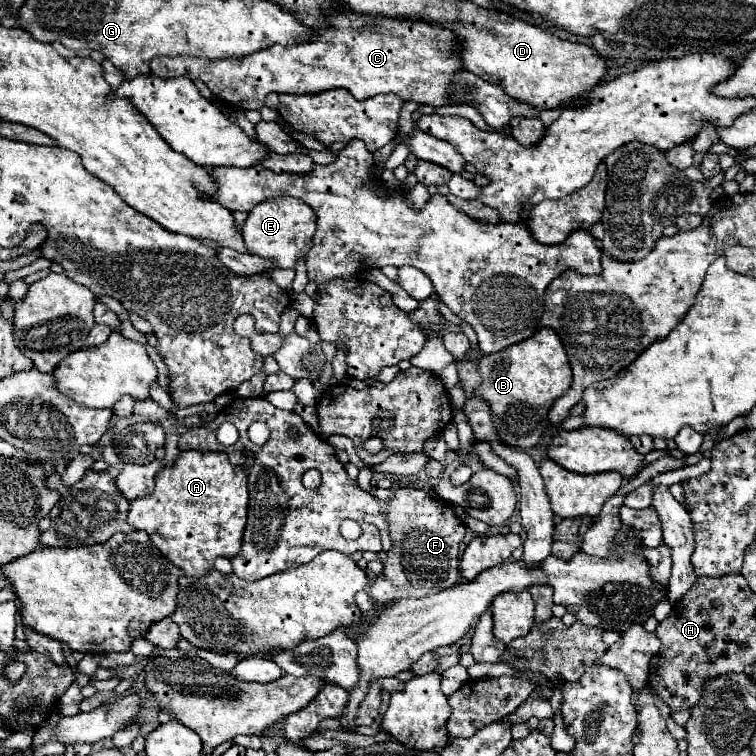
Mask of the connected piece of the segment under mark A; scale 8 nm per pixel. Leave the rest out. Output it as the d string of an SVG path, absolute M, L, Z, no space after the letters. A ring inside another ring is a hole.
M181 451L171 467L163 467L155 477L155 491L143 499L135 499L129 509L129 523L135 529L147 531L155 547L175 567L189 577L203 577L217 557L235 557L241 549L243 529L247 521L247 475L241 467L233 467L225 453Z

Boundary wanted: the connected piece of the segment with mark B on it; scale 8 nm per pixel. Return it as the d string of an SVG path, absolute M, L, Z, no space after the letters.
M541 329L533 337L507 347L493 355L481 357L483 385L479 395L489 403L493 411L493 423L499 431L499 439L505 445L529 449L537 445L543 435L543 405L553 405L571 387L573 373L559 335L551 329Z

